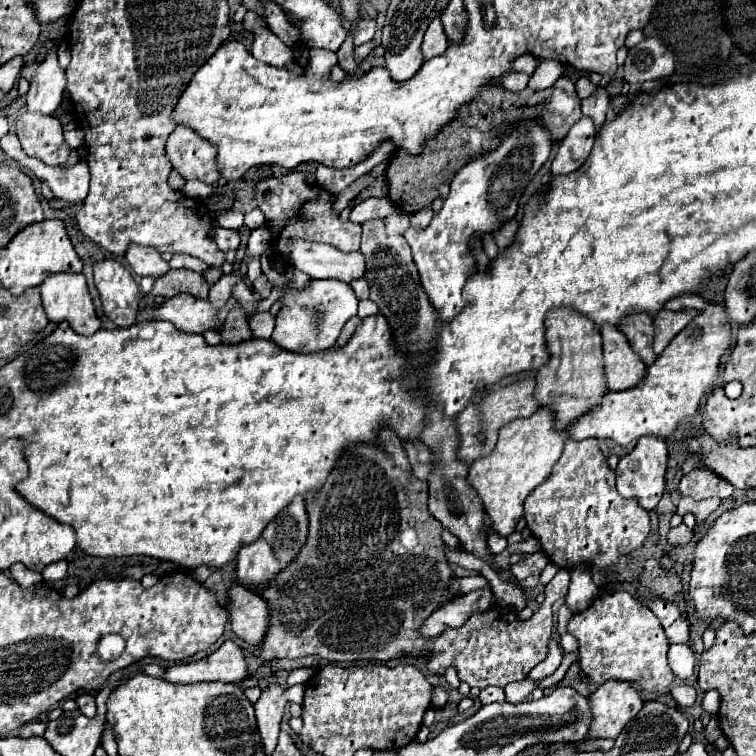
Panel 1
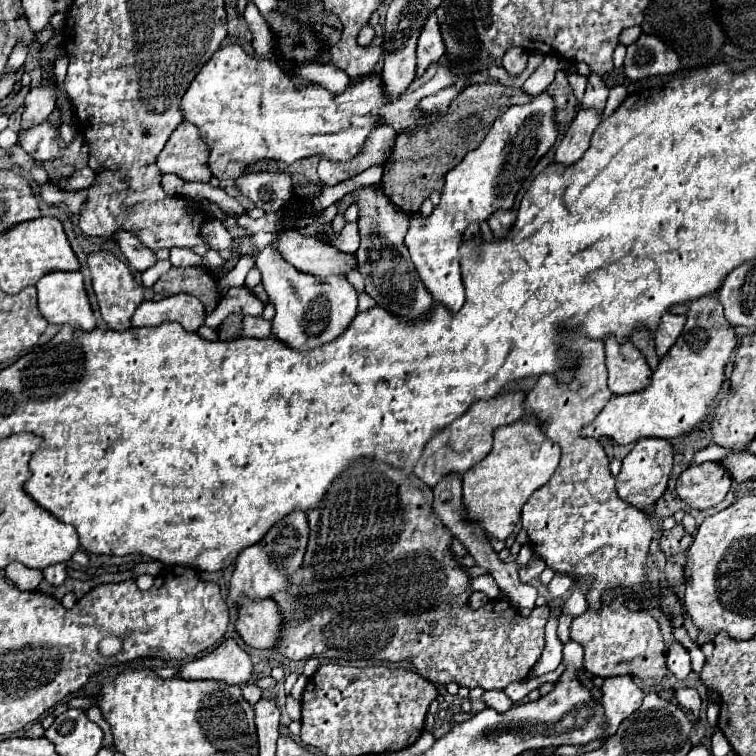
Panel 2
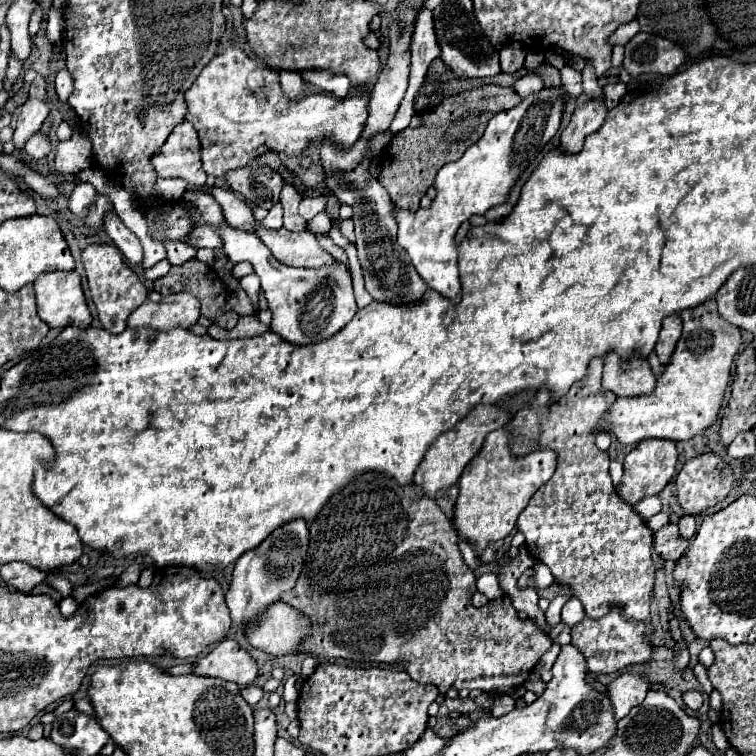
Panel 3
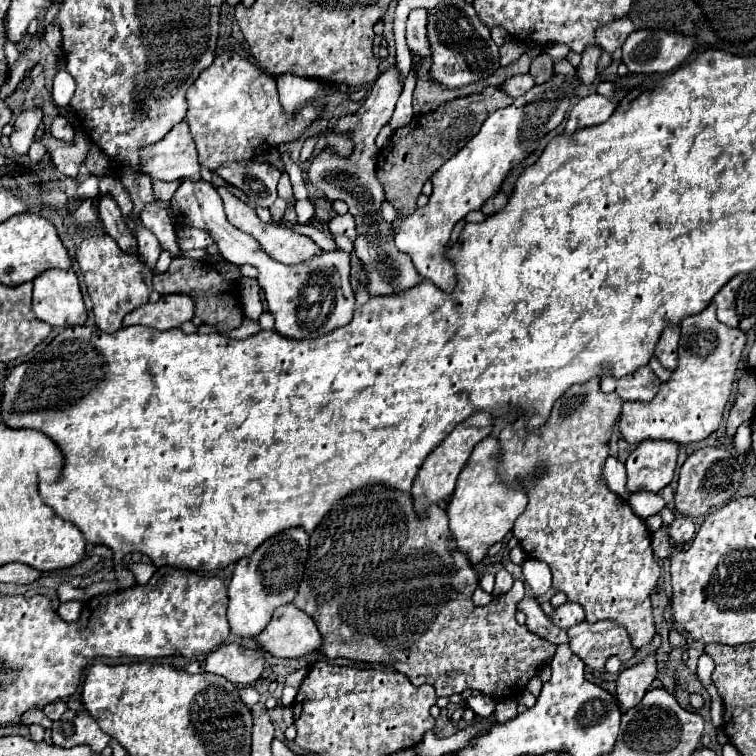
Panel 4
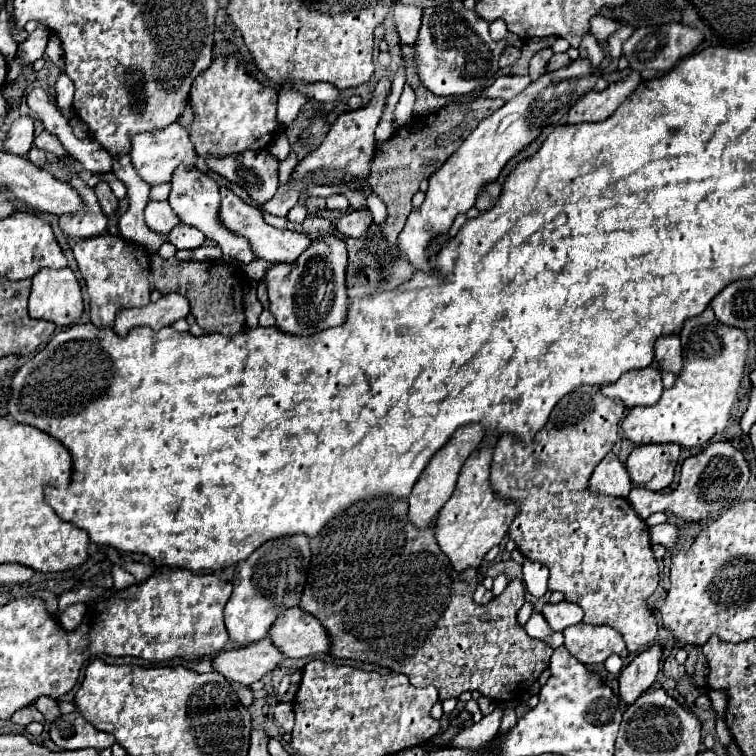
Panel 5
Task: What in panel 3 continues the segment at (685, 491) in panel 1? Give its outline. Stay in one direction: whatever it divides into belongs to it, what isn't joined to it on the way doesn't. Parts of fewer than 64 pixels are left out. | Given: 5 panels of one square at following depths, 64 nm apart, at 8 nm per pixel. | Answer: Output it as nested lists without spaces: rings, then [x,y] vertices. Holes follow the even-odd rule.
[[[702,452],[690,458],[678,472],[678,502],[686,514],[706,512],[708,508],[716,506],[720,500],[728,496],[728,492],[734,488],[734,482],[736,482],[736,474],[720,454]]]

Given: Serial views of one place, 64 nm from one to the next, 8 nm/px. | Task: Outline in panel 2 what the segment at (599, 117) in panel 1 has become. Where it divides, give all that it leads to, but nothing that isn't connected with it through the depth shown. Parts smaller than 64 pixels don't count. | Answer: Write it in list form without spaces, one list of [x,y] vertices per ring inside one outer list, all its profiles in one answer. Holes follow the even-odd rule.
[[[590,74],[588,76],[588,86],[582,98],[582,108],[596,108],[600,114],[606,106],[606,98],[608,98],[608,88],[604,86],[602,78],[598,74]]]

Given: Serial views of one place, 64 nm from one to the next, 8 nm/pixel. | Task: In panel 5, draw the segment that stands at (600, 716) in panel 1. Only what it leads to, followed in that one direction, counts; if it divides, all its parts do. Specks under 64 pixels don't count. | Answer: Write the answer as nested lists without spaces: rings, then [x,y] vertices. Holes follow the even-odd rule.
[[[654,644],[648,650],[640,652],[622,670],[622,676],[618,678],[618,682],[620,682],[620,696],[626,704],[636,702],[636,698],[652,686],[660,670],[660,658],[662,658],[662,646]]]

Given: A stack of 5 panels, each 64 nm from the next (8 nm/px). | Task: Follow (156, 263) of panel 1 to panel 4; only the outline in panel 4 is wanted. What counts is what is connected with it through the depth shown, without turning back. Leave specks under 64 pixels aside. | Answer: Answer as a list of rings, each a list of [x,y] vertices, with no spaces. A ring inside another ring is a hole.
[[[100,194],[100,196],[98,196],[98,210],[100,210],[100,218],[102,218],[102,224],[104,224],[106,234],[112,236],[122,250],[132,252],[132,254],[138,254],[136,240],[134,240],[134,236],[126,230],[126,226],[124,226],[124,216],[122,216],[116,200],[114,200],[110,194]]]

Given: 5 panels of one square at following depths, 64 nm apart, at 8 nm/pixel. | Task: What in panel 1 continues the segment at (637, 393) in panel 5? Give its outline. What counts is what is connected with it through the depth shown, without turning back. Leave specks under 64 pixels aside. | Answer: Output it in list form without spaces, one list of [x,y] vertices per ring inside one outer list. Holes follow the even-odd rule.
[[[602,326],[604,344],[604,370],[610,390],[628,390],[642,382],[646,376],[646,364],[636,352],[632,352],[626,336],[614,326]]]

